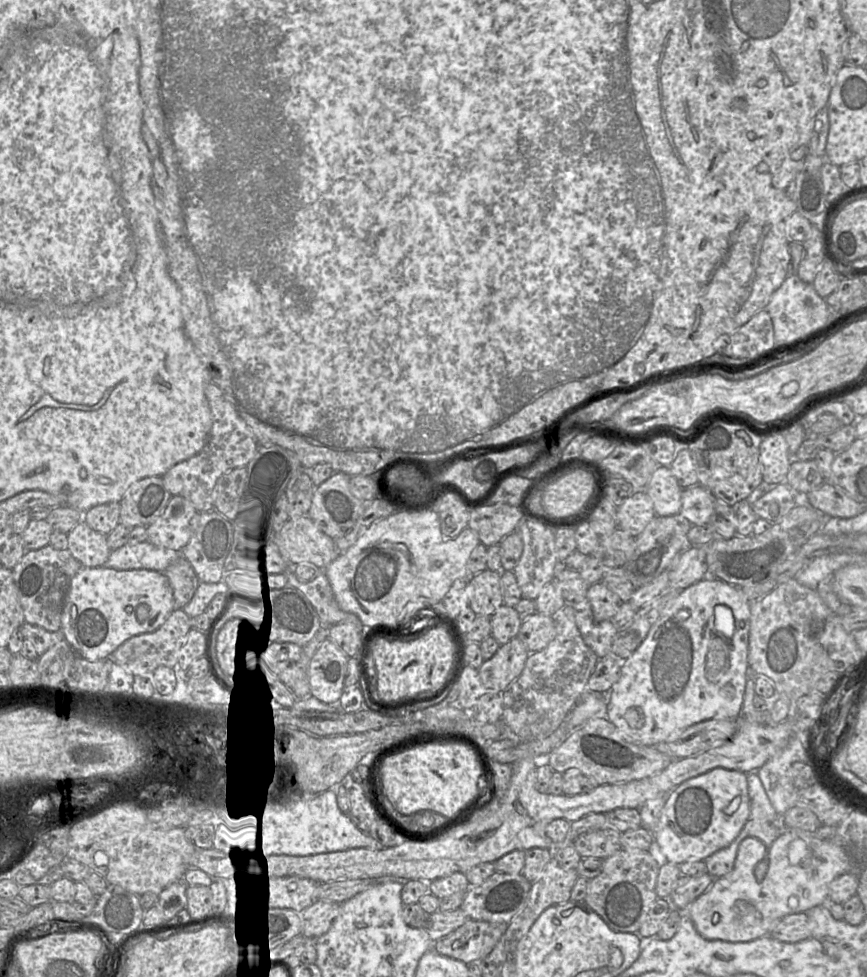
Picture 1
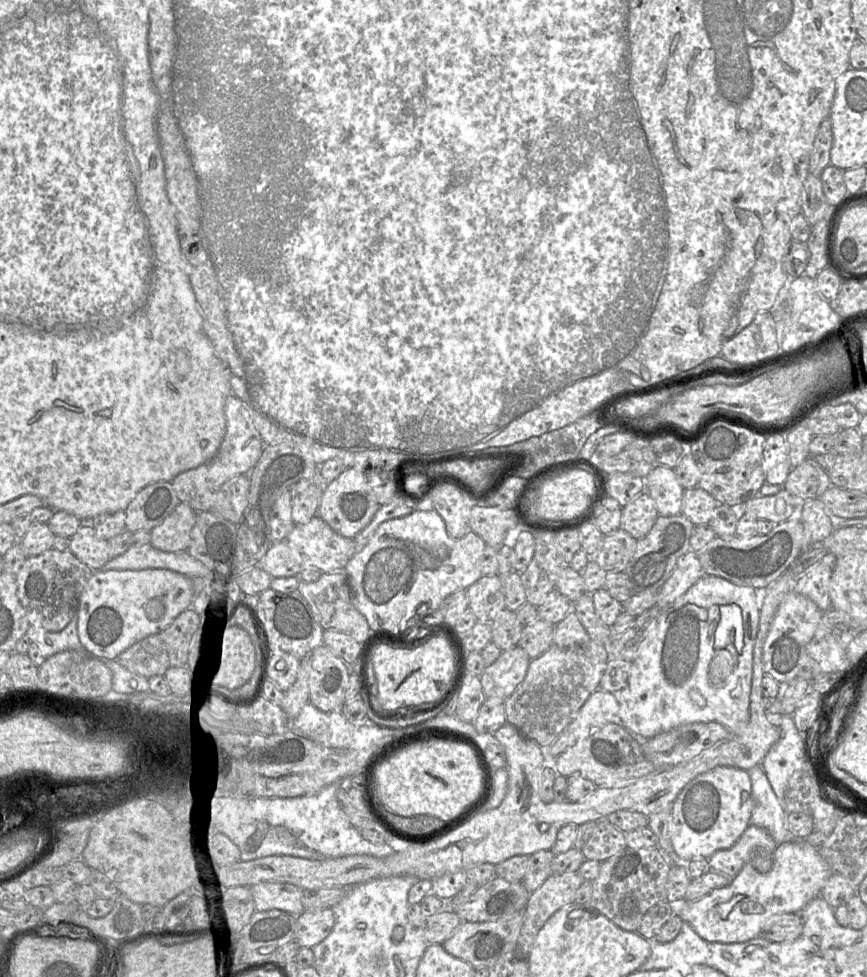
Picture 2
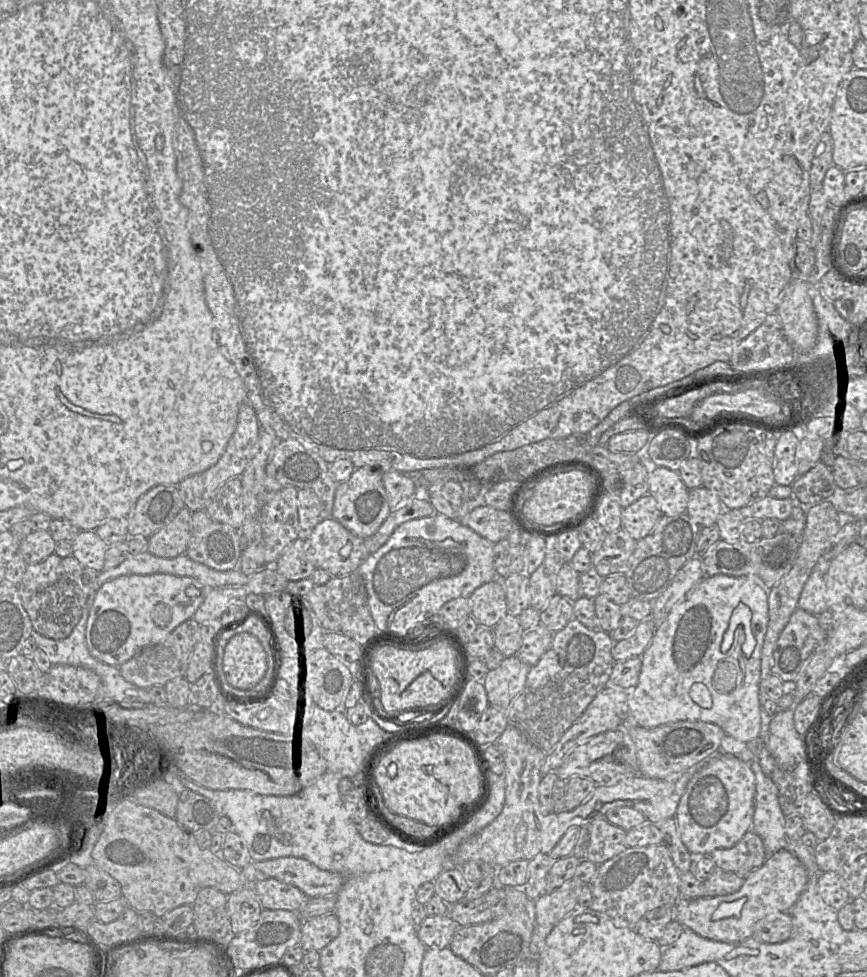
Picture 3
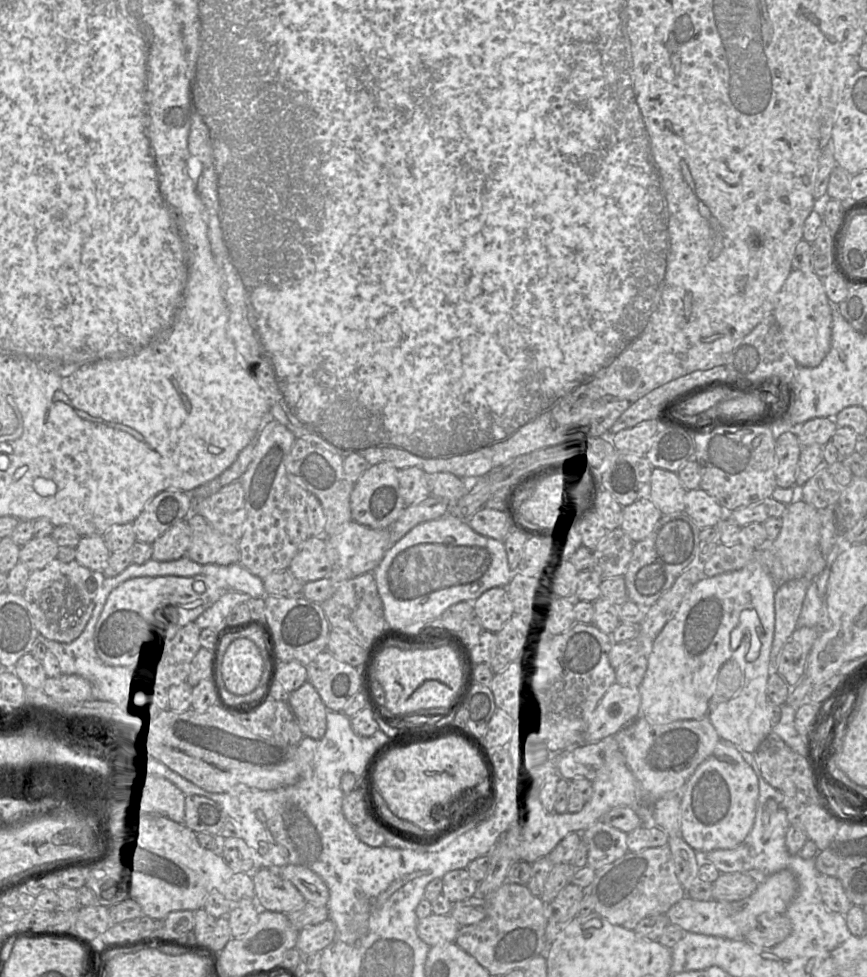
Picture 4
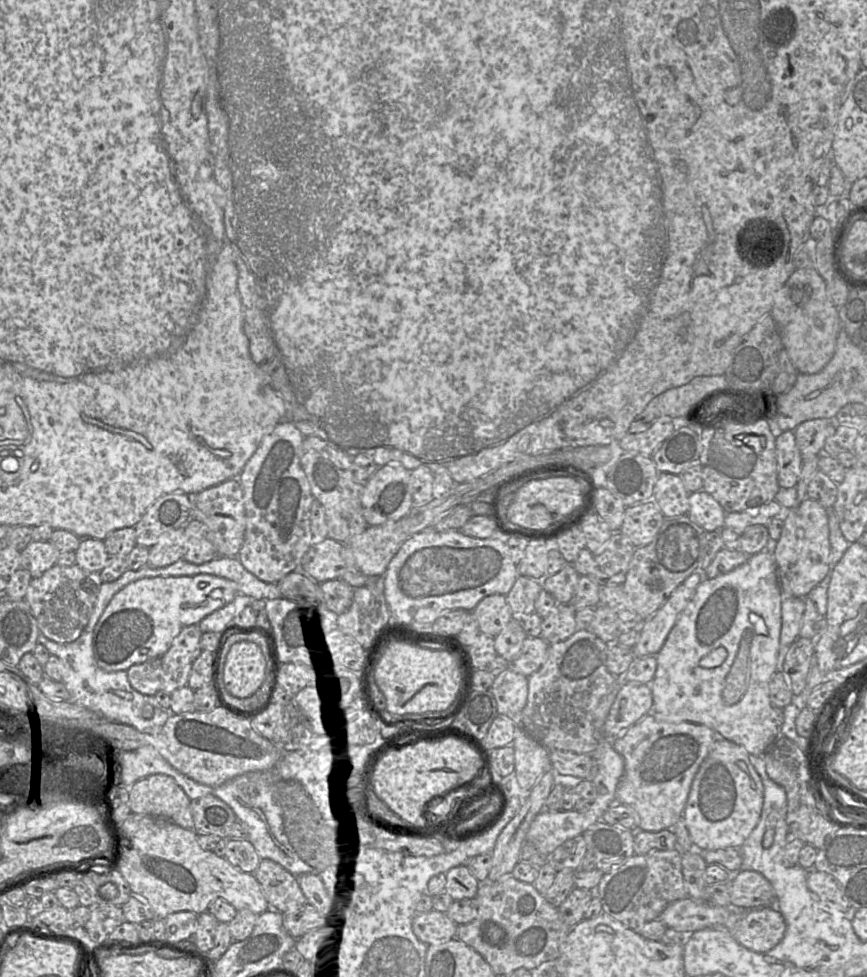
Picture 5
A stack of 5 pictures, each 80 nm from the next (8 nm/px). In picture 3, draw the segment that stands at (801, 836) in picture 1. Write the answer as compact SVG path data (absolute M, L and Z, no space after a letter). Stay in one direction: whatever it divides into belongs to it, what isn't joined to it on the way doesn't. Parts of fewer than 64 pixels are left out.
M782 849L768 856L765 863L744 878L742 887L735 893L678 900L674 905L674 919L698 935L715 941L741 942L753 935L755 925L772 913L789 912L808 882L805 866L790 851Z

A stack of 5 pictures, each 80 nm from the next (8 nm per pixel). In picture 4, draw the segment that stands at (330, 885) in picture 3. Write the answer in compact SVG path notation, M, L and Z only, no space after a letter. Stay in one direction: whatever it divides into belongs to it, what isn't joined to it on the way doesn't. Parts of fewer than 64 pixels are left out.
M286 865L284 867L281 867L280 869L270 869L270 870L276 870L281 878L291 882L303 895L306 902L309 902L315 906L328 905L329 889L327 885L320 876L318 876L315 872L313 872L309 868L300 865Z

